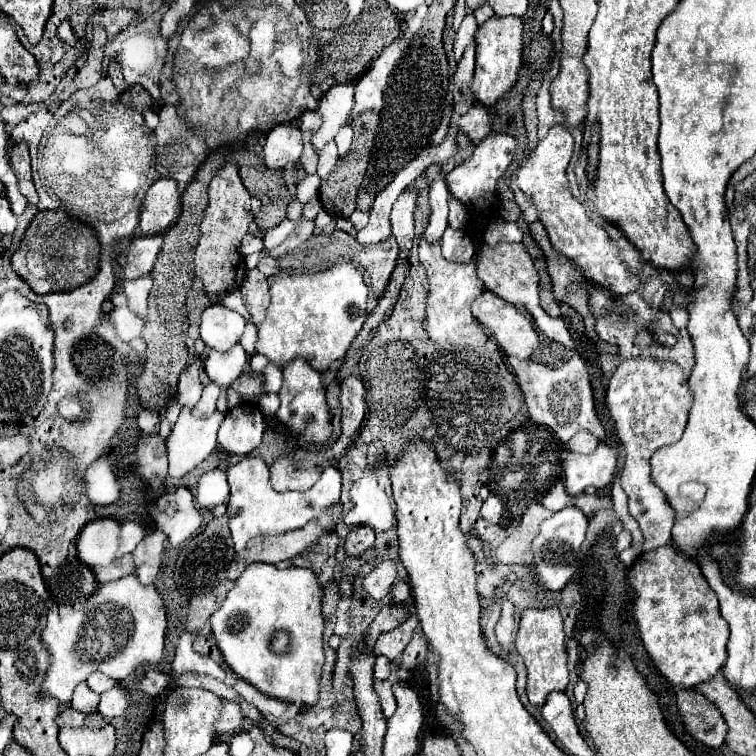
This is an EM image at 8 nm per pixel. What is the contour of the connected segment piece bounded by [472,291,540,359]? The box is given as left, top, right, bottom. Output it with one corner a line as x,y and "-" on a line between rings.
484,291
474,303
472,303
472,315
476,317
476,321
480,323
480,327
484,329
484,333
488,337
492,337
496,341
496,345
500,349
504,349
506,355
514,355
518,359
528,359
532,355
532,351
540,345
538,341
538,333
532,325
530,319
526,319
514,305
506,303
504,299
500,299
498,295
494,295
492,291

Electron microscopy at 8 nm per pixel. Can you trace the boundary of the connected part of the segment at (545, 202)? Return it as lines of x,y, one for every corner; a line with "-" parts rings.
556,125
548,131
548,135
538,141
536,151
526,159
526,163
518,171
518,187
534,201
538,211
542,213
540,221
544,223
552,245
556,251
564,253
568,259
576,261
582,267
584,275
594,279
598,285
610,289
614,295
626,295
636,291
640,281
636,275
626,271
626,265
618,257
616,245
606,235
604,227
596,225
584,211
584,207
574,199
570,193
570,185
566,179
566,167
572,159
574,151
574,137
566,127

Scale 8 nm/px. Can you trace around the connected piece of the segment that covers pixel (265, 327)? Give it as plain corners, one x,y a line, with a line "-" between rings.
340,263
320,273
282,273
278,275
270,285
272,303
266,311
266,319
258,327
258,343
256,351
264,357
268,357
270,363
276,367
284,367
288,361
302,357
306,359
316,371
326,371
334,361
342,359
362,329
362,323
366,319
366,299
368,299
368,287
362,279
362,273
352,263

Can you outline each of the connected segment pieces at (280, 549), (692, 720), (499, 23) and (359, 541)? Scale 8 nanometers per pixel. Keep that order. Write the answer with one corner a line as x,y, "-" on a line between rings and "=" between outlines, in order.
310,521
306,527
288,531
284,535
250,539
248,545
244,547
244,551
240,551
234,557
234,561
228,569
228,577
238,579
250,563
258,563
258,561
260,563
278,563
278,561
292,559
292,557
304,553
324,533
328,533
328,531
318,521
=
682,689
676,695
676,707
684,729
706,747
720,747
726,739
726,723
714,703
704,701
700,693
=
492,17
476,33
476,71
472,81
472,95
484,107
490,107
496,99
502,99
518,81
522,67
522,19
520,17
=
358,527
352,529
350,535
346,537
346,555
362,555
366,549
374,547
374,531
370,527

